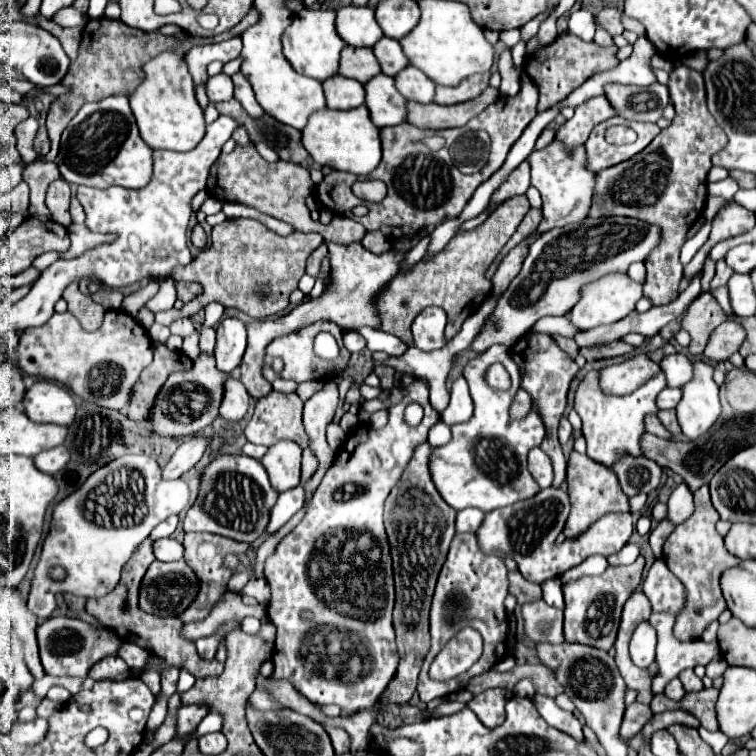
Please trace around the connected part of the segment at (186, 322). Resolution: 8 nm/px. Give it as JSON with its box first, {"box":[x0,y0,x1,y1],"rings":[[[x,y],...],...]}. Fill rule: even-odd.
{"box":[169,319,195,337],"rings":[[[177,319],[175,323],[171,323],[169,329],[171,329],[173,335],[179,335],[179,337],[187,337],[187,335],[191,335],[195,331],[191,319]]]}

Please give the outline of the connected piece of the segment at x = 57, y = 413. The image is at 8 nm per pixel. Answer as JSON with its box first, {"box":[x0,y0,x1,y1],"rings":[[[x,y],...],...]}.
{"box":[23,381,75,425],"rings":[[[35,381],[23,397],[25,413],[35,423],[57,423],[71,425],[75,417],[75,401],[71,393],[51,381]]]}

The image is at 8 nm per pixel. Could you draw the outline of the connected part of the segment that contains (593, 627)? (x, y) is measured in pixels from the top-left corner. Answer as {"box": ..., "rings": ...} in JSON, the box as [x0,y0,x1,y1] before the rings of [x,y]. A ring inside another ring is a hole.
{"box":[563,555,645,651],"rings":[[[639,555],[635,563],[621,567],[607,567],[601,575],[583,577],[563,585],[565,595],[565,641],[593,645],[609,651],[615,643],[615,635],[621,621],[621,611],[629,595],[639,587],[645,559]]]}

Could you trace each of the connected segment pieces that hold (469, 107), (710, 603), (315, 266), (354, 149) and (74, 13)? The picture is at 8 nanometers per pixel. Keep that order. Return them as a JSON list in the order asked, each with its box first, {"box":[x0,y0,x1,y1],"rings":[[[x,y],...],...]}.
[{"box":[407,87,499,129],"rings":[[[487,87],[479,97],[457,103],[457,105],[417,105],[413,101],[407,103],[407,123],[417,125],[419,129],[445,129],[445,127],[463,127],[471,117],[479,115],[487,105],[499,99],[499,89]]]},{"box":[663,485,741,641],"rings":[[[703,485],[695,493],[695,511],[693,515],[681,523],[665,541],[663,545],[663,559],[671,573],[685,585],[685,607],[677,615],[675,623],[675,637],[679,641],[695,641],[701,637],[703,629],[715,621],[725,609],[725,599],[719,589],[719,577],[725,569],[739,565],[741,559],[733,557],[725,545],[723,537],[715,531],[715,523],[719,521],[719,513],[711,505],[709,499],[709,487]]]},{"box":[307,243,327,279],"rings":[[[325,243],[319,245],[319,249],[309,255],[309,259],[307,259],[307,273],[309,273],[313,279],[317,279],[319,271],[321,271],[321,261],[325,259],[325,255],[327,255],[327,245],[325,245]]]},{"box":[301,105,381,175],"rings":[[[365,105],[347,109],[347,111],[335,111],[327,107],[321,111],[315,111],[309,117],[301,135],[303,135],[301,137],[303,147],[309,151],[311,159],[319,165],[329,165],[331,169],[349,171],[355,175],[367,175],[381,161],[379,129],[369,119],[369,111]]]},{"box":[51,7,81,27],"rings":[[[65,7],[65,9],[57,11],[57,13],[51,17],[51,21],[55,21],[55,23],[61,25],[61,27],[75,27],[75,25],[81,23],[81,11],[77,11],[77,9],[73,9],[73,7]]]}]

